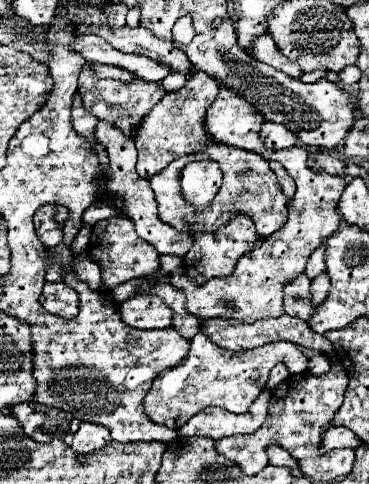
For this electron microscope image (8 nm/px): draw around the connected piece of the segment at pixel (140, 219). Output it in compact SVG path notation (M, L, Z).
M99 121L93 134L105 146L105 150L107 150L107 162L109 162L107 170L103 170L103 174L99 176L99 188L96 191L96 199L113 206L113 208L123 210L125 216L135 222L137 234L145 242L149 242L151 246L155 246L159 254L173 254L173 256L179 256L183 260L183 256L189 252L189 248L193 244L191 234L175 232L167 224L163 224L159 220L159 216L157 216L157 202L155 202L153 190L149 186L149 180L141 178L137 174L137 170L135 170L135 142L131 138L125 138L117 128L113 128L111 124L103 121Z

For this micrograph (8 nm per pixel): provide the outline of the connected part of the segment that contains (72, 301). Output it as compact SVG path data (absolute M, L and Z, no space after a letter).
M45 282L41 304L47 312L61 316L63 320L71 320L79 312L79 296L65 282Z

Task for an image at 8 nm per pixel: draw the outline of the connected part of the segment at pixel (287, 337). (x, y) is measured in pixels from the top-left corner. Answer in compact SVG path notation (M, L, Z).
M283 314L281 318L265 318L265 320L255 322L255 324L245 324L245 322L239 322L239 320L233 320L233 318L231 320L213 318L211 322L203 322L203 326L205 328L201 328L201 330L205 330L215 344L219 344L221 348L227 348L227 350L235 350L235 352L237 350L249 350L249 348L255 348L255 346L263 346L267 342L279 342L279 340L285 340L285 342L291 342L295 346L303 346L303 348L309 348L309 350L317 350L317 352L323 352L323 354L333 352L333 344L325 336L313 332L307 326L305 320L297 320L297 318L287 316L287 314Z

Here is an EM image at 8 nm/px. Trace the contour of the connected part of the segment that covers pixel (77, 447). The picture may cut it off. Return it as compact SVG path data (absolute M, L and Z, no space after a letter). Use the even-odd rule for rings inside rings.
M83 422L77 430L77 434L73 436L73 446L71 448L75 452L87 454L87 452L93 452L93 450L99 450L99 448L107 446L109 442L111 442L111 436L109 436L107 428L91 424L91 422Z

